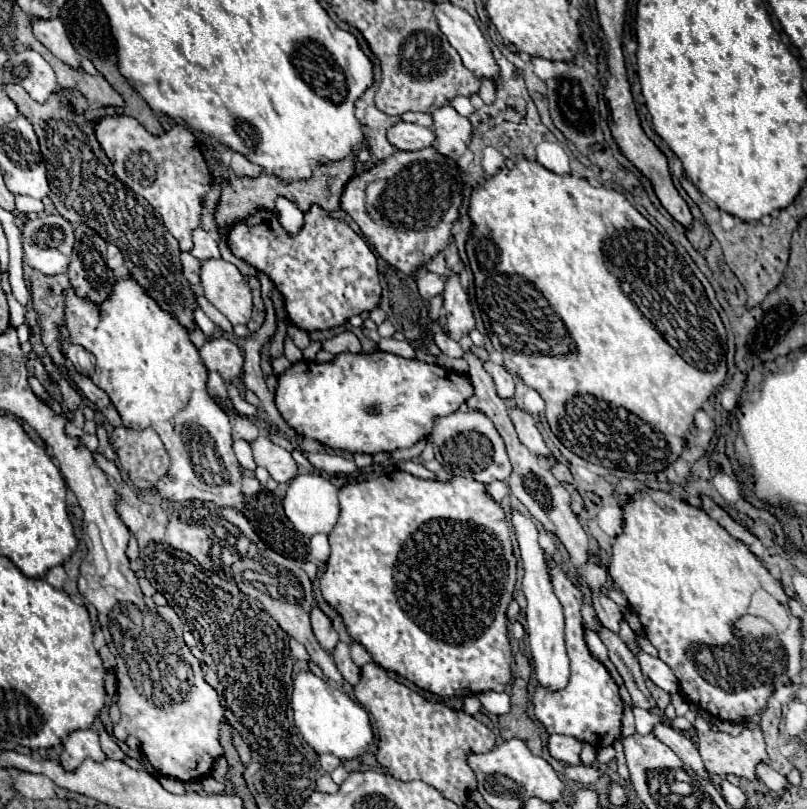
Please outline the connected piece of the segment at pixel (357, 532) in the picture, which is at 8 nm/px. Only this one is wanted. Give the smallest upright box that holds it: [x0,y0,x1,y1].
[320,470,516,698]

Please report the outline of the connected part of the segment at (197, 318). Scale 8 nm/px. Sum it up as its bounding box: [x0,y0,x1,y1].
[194,308,214,338]

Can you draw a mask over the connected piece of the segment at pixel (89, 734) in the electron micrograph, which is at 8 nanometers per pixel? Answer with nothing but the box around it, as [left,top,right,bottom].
[60,728,106,770]

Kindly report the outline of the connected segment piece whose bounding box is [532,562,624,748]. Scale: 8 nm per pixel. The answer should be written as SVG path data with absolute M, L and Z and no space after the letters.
M554 562L548 564L552 584L554 584L554 594L558 596L564 616L566 616L566 650L570 658L570 682L562 690L546 690L544 686L536 686L534 692L534 716L540 720L540 724L546 728L548 734L564 734L564 736L574 736L590 746L596 748L606 748L612 746L620 738L620 720L622 720L622 698L618 694L618 686L604 668L602 662L598 662L586 642L584 642L584 624L580 616L580 606L582 606L582 594L580 590L568 580L568 576L562 572L562 568Z

